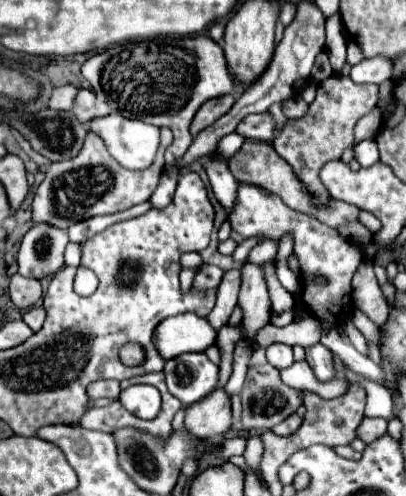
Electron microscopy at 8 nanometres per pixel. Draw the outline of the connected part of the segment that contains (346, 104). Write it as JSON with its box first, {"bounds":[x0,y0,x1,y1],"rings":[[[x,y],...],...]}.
{"bounds":[273,77,379,203],"rings":[[[329,77],[317,87],[317,97],[301,119],[287,119],[285,127],[273,141],[275,151],[293,167],[301,183],[315,195],[317,203],[327,203],[329,193],[319,181],[319,167],[331,159],[341,159],[343,151],[355,145],[355,123],[367,115],[379,99],[379,87],[369,83],[355,83],[351,77]]]}

